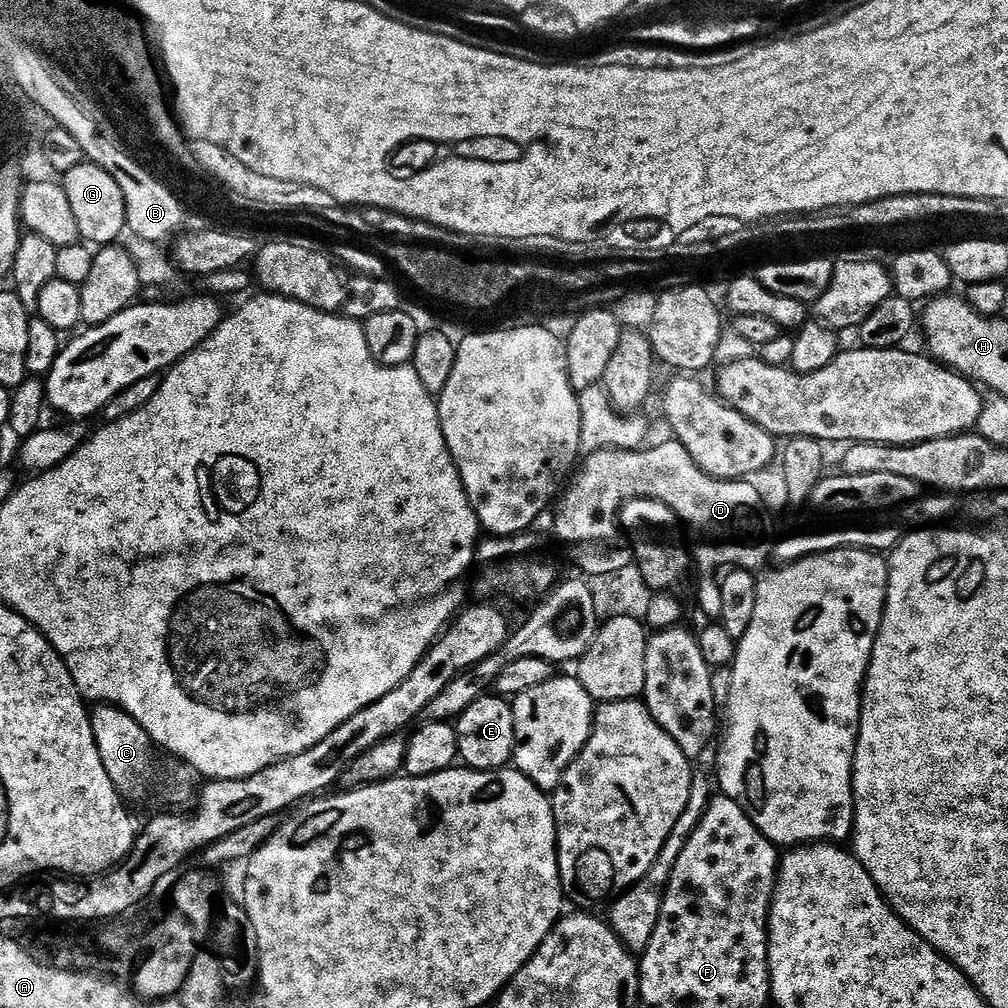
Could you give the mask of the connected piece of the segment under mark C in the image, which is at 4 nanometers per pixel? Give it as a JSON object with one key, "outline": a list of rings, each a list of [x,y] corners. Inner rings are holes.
{"outline":[[[101,703],[91,711],[91,728],[94,730],[95,741],[98,742],[99,753],[102,755],[103,766],[114,782],[115,788],[125,801],[144,800],[155,792],[161,792],[172,804],[184,804],[188,800],[188,776],[190,772],[183,763],[171,762],[163,764],[156,757],[157,745],[138,726],[138,722],[130,714],[120,708]]]}

